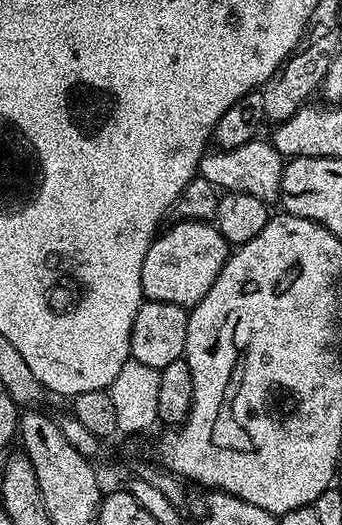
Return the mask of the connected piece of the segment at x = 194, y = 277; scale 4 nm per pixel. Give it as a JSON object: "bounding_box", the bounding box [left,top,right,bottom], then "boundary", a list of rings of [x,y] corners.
{"bounding_box":[142,219,230,309],"boundary":[[[186,219],[173,224],[165,235],[157,234],[152,240],[146,261],[142,261],[142,289],[145,300],[170,301],[170,305],[191,309],[210,293],[210,285],[229,257],[230,245],[211,222]]]}

